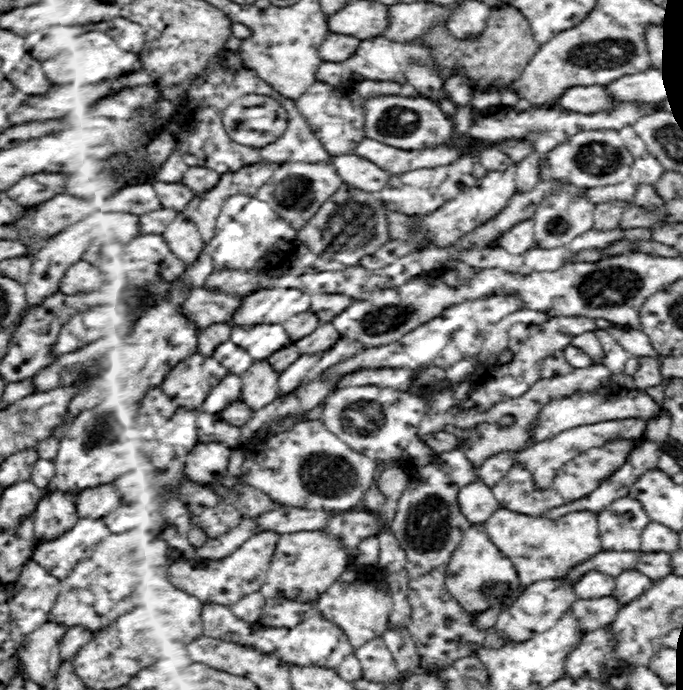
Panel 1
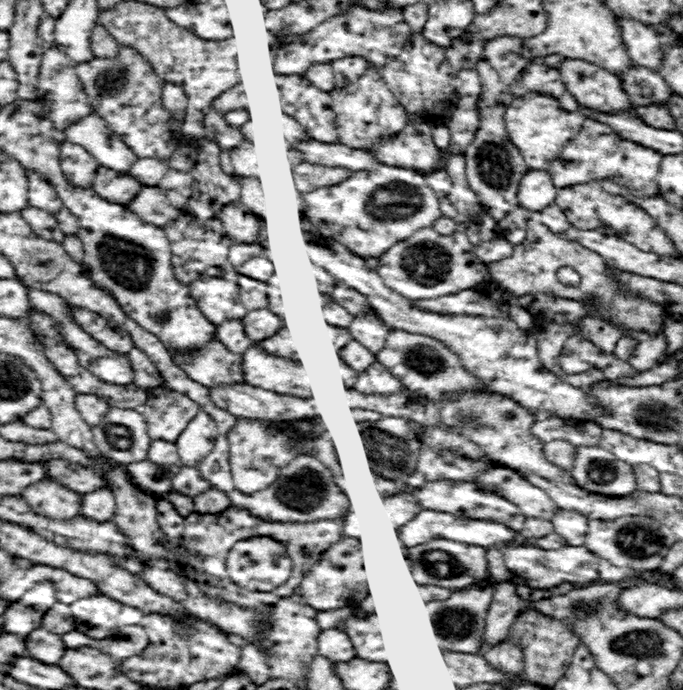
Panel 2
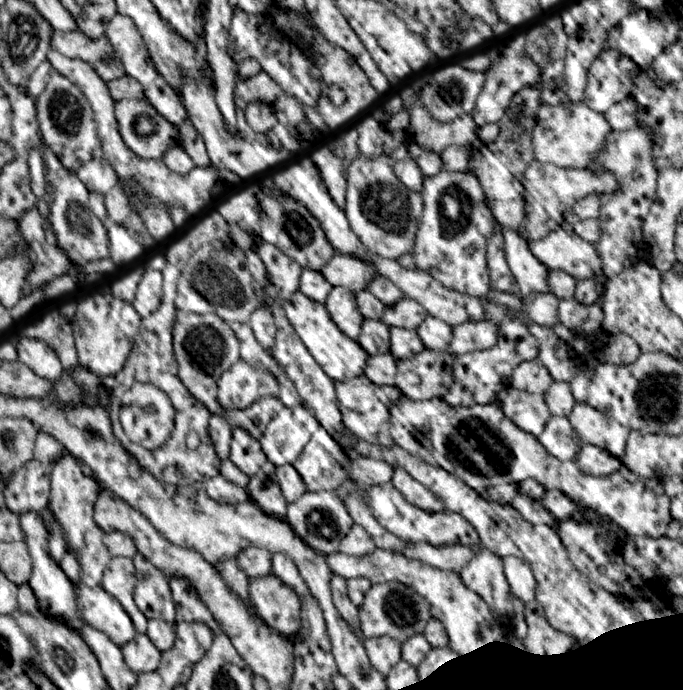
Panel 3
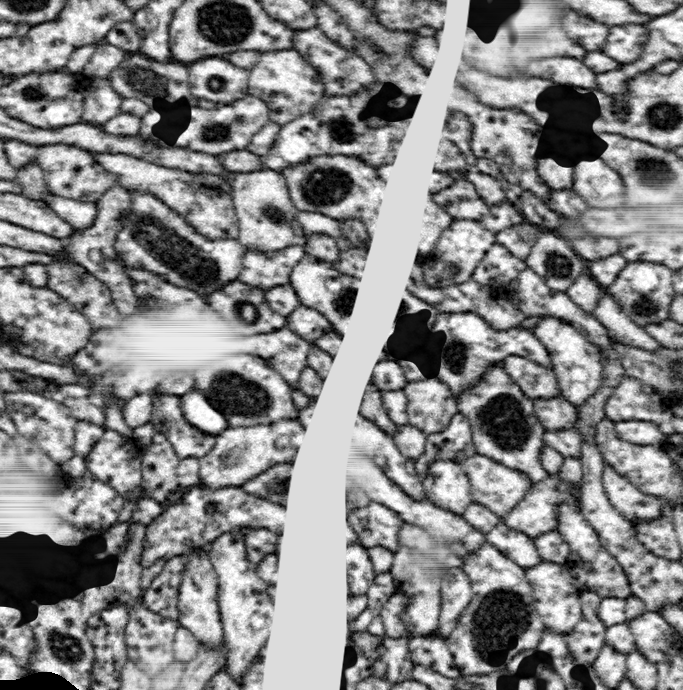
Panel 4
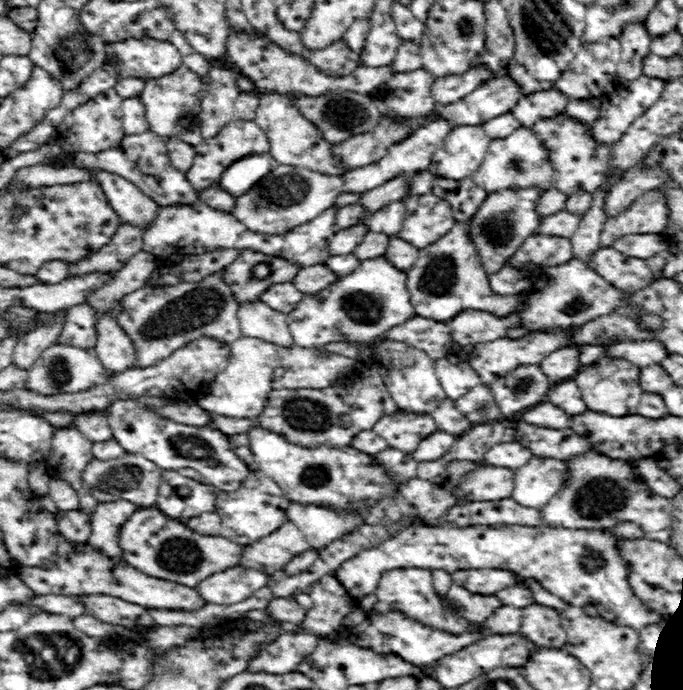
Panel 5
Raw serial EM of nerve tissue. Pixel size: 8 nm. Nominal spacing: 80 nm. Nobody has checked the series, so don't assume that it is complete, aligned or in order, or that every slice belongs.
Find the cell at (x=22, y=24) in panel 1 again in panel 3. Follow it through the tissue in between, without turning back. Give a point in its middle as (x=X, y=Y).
(x=109, y=657)

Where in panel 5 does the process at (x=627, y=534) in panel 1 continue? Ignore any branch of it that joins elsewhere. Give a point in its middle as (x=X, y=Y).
(x=14, y=72)

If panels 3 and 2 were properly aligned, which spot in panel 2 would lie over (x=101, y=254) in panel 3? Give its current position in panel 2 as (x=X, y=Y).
(x=498, y=552)

